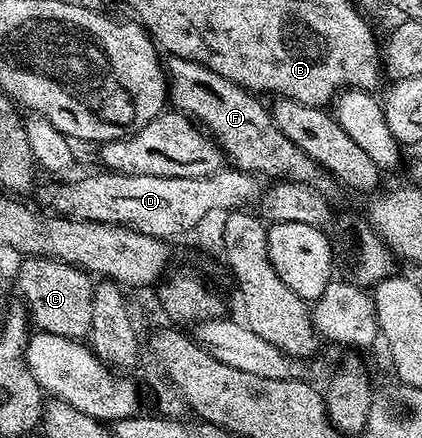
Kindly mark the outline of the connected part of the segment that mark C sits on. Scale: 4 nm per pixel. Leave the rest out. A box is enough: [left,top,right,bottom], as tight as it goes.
[18,256,95,339]

